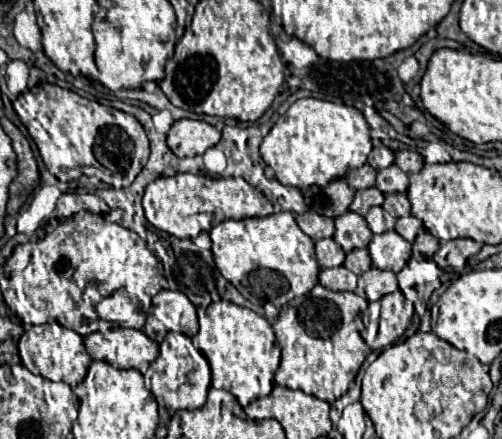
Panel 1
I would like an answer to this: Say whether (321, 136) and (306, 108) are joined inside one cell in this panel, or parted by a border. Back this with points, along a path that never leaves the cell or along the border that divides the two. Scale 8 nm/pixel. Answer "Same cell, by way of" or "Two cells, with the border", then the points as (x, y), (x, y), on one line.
Same cell, by way of (310, 124)

